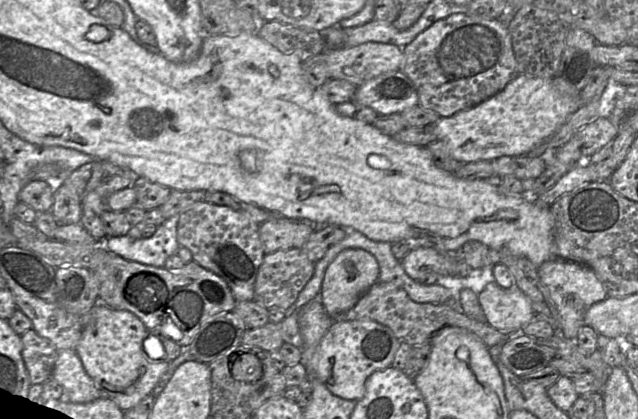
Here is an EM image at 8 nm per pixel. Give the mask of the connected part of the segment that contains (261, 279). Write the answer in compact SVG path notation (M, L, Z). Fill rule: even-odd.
M290 248L265 254L256 276L254 301L267 309L280 307L288 310L311 279L314 268L315 263L308 258L301 248Z

